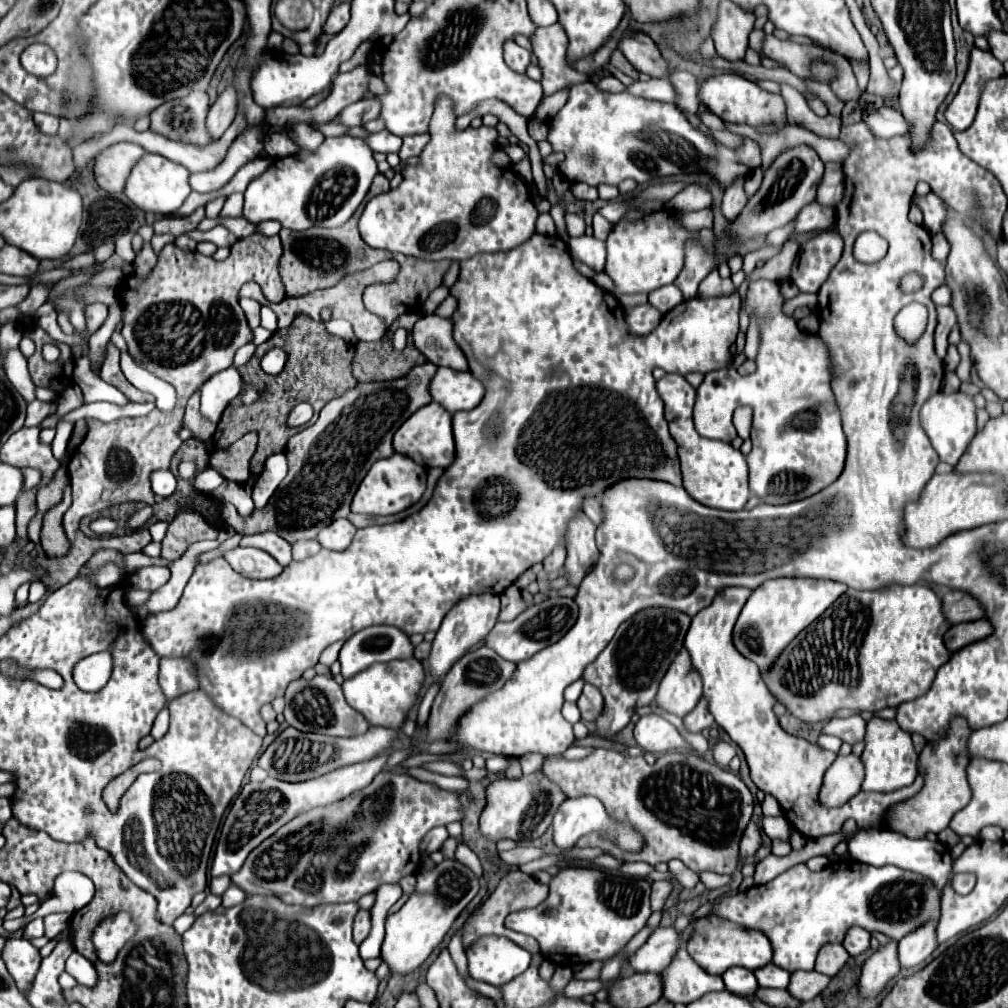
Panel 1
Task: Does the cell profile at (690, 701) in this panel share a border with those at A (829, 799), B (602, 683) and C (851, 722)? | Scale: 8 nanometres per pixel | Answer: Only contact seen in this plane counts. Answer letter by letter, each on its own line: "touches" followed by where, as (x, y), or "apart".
A: apart
B: touches (665, 672)
C: apart

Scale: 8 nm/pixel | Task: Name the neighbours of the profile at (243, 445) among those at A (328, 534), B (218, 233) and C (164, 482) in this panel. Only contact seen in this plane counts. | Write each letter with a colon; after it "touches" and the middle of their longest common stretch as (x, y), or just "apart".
A: apart
B: apart
C: apart

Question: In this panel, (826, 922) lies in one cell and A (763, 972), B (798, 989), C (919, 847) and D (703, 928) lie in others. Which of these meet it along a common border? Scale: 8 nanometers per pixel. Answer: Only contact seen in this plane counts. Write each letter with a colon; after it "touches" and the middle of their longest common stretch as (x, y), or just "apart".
A: touches (780, 967)
B: touches (802, 970)
C: touches (899, 867)
D: touches (747, 928)

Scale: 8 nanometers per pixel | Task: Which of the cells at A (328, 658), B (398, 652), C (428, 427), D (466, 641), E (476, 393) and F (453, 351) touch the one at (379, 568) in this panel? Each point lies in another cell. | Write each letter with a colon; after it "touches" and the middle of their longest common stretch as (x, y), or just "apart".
A: touches (328, 646)
B: touches (378, 624)
C: touches (453, 443)
D: touches (463, 598)
E: touches (482, 397)
F: touches (457, 344)

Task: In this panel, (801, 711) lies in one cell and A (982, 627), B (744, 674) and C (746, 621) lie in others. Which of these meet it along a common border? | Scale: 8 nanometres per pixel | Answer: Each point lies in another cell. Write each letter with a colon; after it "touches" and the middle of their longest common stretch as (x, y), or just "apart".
A: touches (944, 643)
B: touches (768, 688)
C: touches (804, 628)

